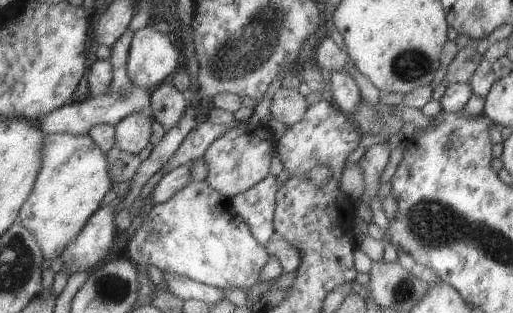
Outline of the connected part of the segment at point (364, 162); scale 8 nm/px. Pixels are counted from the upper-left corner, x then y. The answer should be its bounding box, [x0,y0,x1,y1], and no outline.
[357,142,389,201]

